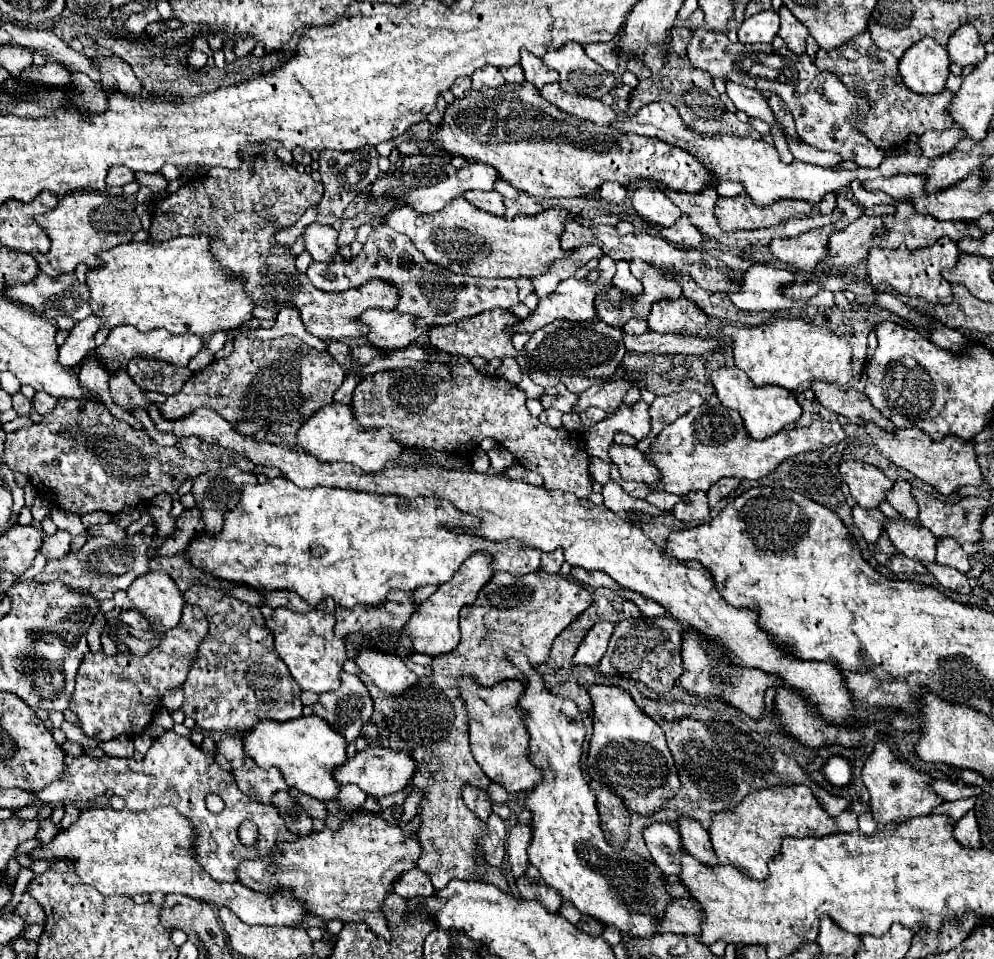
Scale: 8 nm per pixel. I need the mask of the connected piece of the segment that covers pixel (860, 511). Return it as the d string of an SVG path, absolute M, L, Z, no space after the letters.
M853 506L853 522L867 542L875 542L883 530L885 516L877 508L861 508Z

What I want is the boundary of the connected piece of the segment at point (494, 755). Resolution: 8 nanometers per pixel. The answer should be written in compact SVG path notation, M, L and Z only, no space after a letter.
M463 678L459 682L461 696L469 710L469 742L475 762L497 784L503 784L507 792L529 792L541 782L541 770L529 760L529 734L525 732L525 712L517 708L525 684L519 680L503 680L497 686L483 688L473 680Z

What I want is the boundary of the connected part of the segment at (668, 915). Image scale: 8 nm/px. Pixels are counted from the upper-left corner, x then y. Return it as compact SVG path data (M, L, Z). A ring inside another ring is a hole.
M677 898L667 912L663 914L657 932L677 932L677 934L695 934L701 932L701 908L693 904L693 898Z

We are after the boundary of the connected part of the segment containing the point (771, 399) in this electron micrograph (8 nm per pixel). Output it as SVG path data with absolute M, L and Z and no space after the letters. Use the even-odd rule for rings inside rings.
M719 368L711 374L711 382L715 386L715 392L721 400L721 404L729 410L735 410L741 414L745 430L749 432L749 438L761 440L767 438L785 426L791 426L801 416L801 406L797 404L793 392L779 388L779 386L755 386L747 374L739 368Z

